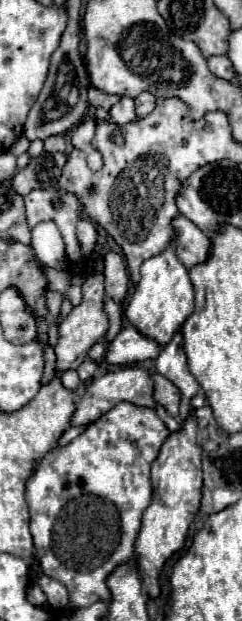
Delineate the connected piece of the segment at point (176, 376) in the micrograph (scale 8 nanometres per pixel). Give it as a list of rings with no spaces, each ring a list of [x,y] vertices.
[[[175,332],[173,340],[161,348],[155,368],[161,376],[171,380],[181,394],[180,417],[185,420],[189,415],[191,405],[190,401],[197,392],[199,392],[199,382],[191,376],[187,368],[187,358],[183,352],[183,336],[181,332]]]

